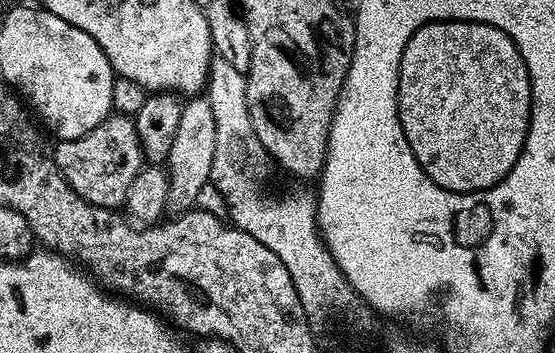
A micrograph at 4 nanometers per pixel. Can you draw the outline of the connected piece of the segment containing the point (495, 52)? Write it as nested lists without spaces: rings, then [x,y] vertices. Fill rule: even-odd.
[[[427,22],[410,37],[398,78],[398,116],[414,158],[446,191],[468,194],[500,182],[516,163],[531,123],[532,88],[516,42],[484,22]]]

